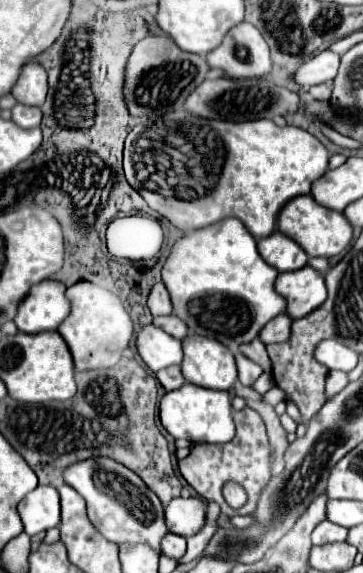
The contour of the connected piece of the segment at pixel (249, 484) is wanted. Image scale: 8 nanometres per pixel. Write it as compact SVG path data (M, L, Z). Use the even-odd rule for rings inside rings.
M243 408L239 412L233 412L233 420L235 420L235 426L237 426L237 434L231 442L193 446L191 454L187 458L179 460L179 470L181 470L183 478L195 488L195 492L201 498L205 498L209 502L217 502L221 506L221 514L225 514L225 516L237 516L237 514L245 516L245 514L253 514L253 510L257 508L261 490L267 486L267 482L271 478L269 442L267 442L265 424L255 410ZM227 482L237 482L247 492L247 502L239 510L233 510L223 498L223 486Z

